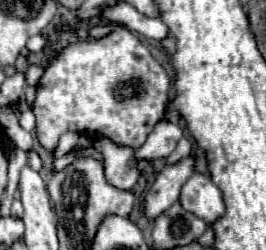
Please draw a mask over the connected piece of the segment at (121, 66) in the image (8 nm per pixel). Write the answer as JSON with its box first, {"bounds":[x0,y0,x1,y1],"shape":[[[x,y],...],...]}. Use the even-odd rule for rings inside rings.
{"bounds":[34,27,170,153],"shape":[[[126,27],[112,31],[110,35],[102,39],[90,39],[88,43],[72,43],[68,45],[60,57],[56,57],[50,67],[44,71],[38,91],[36,91],[36,101],[34,101],[34,115],[36,115],[36,137],[40,145],[54,153],[58,147],[58,139],[66,131],[74,131],[80,135],[86,135],[90,139],[110,139],[116,145],[128,145],[128,147],[140,147],[148,133],[154,129],[158,121],[164,119],[166,103],[168,103],[168,91],[170,91],[170,77],[164,71],[162,65],[150,55],[150,51],[140,43],[132,31]],[[136,83],[138,91],[128,97],[128,99],[118,99],[118,91],[124,89],[126,85]]]}

